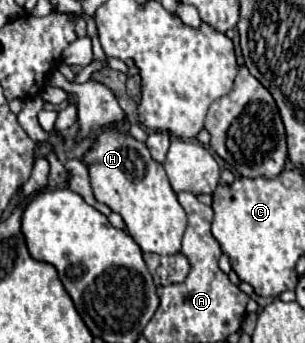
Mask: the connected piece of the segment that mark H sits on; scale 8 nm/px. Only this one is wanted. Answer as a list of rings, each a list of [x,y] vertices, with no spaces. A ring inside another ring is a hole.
[[[108,126],[94,138],[92,148],[82,160],[88,166],[96,200],[124,218],[126,230],[142,252],[176,254],[180,250],[182,234],[186,230],[186,212],[180,206],[162,164],[152,160],[144,142],[120,132],[118,126]]]

